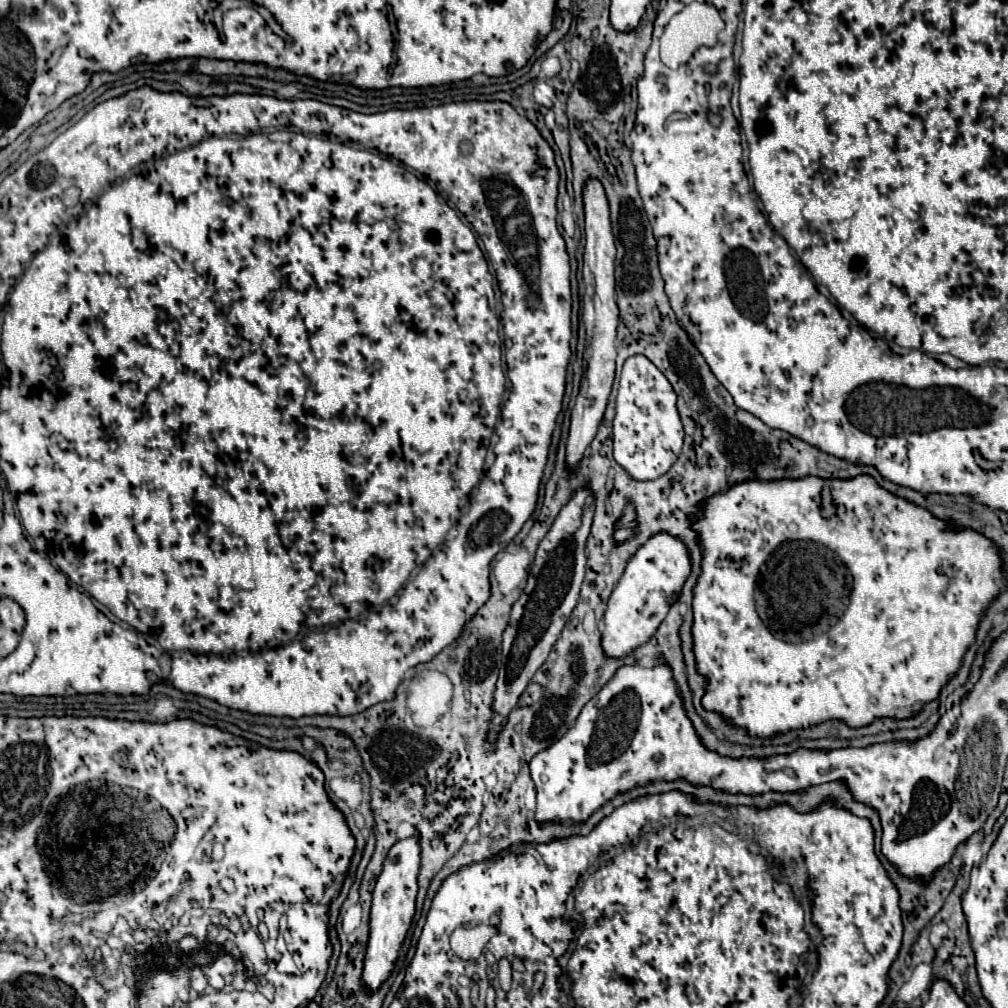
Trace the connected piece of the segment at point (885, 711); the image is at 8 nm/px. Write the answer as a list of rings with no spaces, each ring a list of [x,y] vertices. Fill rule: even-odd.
[[[859,475],[859,477],[855,477],[855,479],[847,479],[847,481],[843,481],[843,479],[833,479],[833,481],[831,481],[831,483],[827,483],[827,481],[821,481],[821,479],[799,479],[799,483],[739,483],[739,487],[733,487],[733,489],[731,489],[731,491],[725,491],[725,493],[723,493],[723,495],[715,495],[715,499],[707,499],[707,511],[703,511],[703,523],[699,523],[699,535],[701,535],[701,545],[703,545],[703,571],[701,571],[701,577],[699,577],[699,581],[697,581],[697,585],[695,585],[695,589],[693,589],[693,593],[695,593],[695,597],[693,597],[693,617],[695,617],[695,621],[693,621],[693,629],[691,629],[691,631],[693,631],[693,637],[695,637],[695,657],[697,657],[697,667],[699,667],[699,673],[703,673],[703,675],[705,675],[705,677],[707,677],[707,679],[709,679],[709,687],[707,687],[707,693],[705,693],[705,697],[703,697],[703,707],[705,707],[705,709],[709,709],[709,711],[719,711],[719,713],[721,713],[721,715],[725,715],[725,717],[727,717],[727,719],[729,719],[729,721],[733,721],[733,723],[735,723],[735,725],[739,725],[739,727],[745,727],[745,729],[747,729],[747,731],[749,731],[749,733],[751,733],[751,731],[755,731],[755,735],[759,735],[759,737],[771,737],[771,735],[777,735],[777,733],[785,733],[785,731],[789,731],[789,729],[799,729],[799,727],[809,727],[809,725],[817,725],[817,723],[823,723],[823,719],[843,719],[843,721],[845,721],[845,723],[855,723],[855,727],[863,727],[863,725],[869,725],[869,723],[871,723],[871,721],[873,721],[873,719],[877,719],[877,717],[897,717],[897,719],[907,719],[907,717],[913,717],[913,715],[915,715],[915,713],[919,713],[919,709],[921,709],[921,705],[923,705],[923,703],[925,703],[925,701],[931,701],[931,699],[937,699],[937,695],[939,695],[939,691],[941,691],[941,689],[943,689],[943,685],[945,685],[945,683],[947,683],[947,681],[949,681],[949,679],[951,679],[951,677],[953,677],[953,675],[955,675],[955,673],[957,673],[957,669],[959,669],[959,667],[961,667],[961,659],[963,659],[963,655],[965,655],[965,651],[967,651],[967,649],[969,649],[969,647],[971,647],[971,645],[973,645],[973,641],[975,641],[975,631],[977,631],[977,625],[979,625],[979,621],[981,621],[981,617],[983,617],[983,615],[985,615],[985,611],[987,611],[987,607],[989,607],[989,603],[991,603],[991,601],[993,601],[993,599],[995,599],[995,597],[997,597],[997,593],[999,593],[999,591],[1001,591],[1001,589],[999,589],[999,587],[997,587],[997,585],[995,585],[995,579],[997,579],[997,577],[999,577],[999,579],[1003,579],[1003,567],[999,567],[999,555],[995,555],[995,551],[991,551],[991,543],[987,543],[987,539],[983,539],[983,535],[975,535],[975,531],[959,531],[959,535],[951,535],[951,531],[943,531],[943,527],[939,527],[939,519],[935,519],[935,517],[933,517],[933,515],[931,515],[931,513],[929,513],[929,511],[923,511],[923,507],[911,507],[911,503],[903,503],[903,499],[895,499],[895,495],[887,495],[887,491],[883,491],[883,489],[881,489],[881,487],[875,487],[875,481],[873,481],[873,479],[871,479],[871,477],[867,477],[867,475]],[[825,489],[829,489],[829,495],[831,495],[831,501],[833,501],[833,507],[831,507],[831,513],[829,513],[829,511],[825,511],[825,507],[823,507],[823,491],[825,491]],[[771,553],[775,553],[775,555],[777,555],[777,557],[779,557],[779,555],[781,555],[781,573],[761,573],[761,575],[759,575],[759,569],[761,569],[761,565],[763,565],[763,563],[765,563],[765,561],[767,561],[767,559],[769,559],[769,557],[771,557]],[[847,571],[849,571],[849,573],[851,573],[851,577],[853,577],[853,589],[851,589],[851,597],[849,597],[849,607],[847,607],[847,609],[845,609],[845,601],[847,601]],[[837,589],[839,589],[839,615],[841,615],[841,613],[843,613],[843,611],[845,611],[845,613],[843,613],[843,615],[841,615],[841,617],[839,617],[839,621],[837,621],[837,623],[835,623],[835,625],[833,625],[833,621],[835,621],[835,619],[837,619]],[[707,667],[709,667],[709,669],[713,669],[713,667],[715,667],[715,669],[717,669],[717,671],[715,671],[715,673],[705,673],[705,669],[707,669]]]

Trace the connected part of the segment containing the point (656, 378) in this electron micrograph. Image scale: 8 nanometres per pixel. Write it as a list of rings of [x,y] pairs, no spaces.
[[[633,355],[625,361],[619,381],[619,393],[615,403],[615,419],[613,419],[613,457],[625,469],[625,473],[635,481],[651,481],[661,477],[671,469],[675,459],[683,447],[683,425],[677,411],[677,395],[667,381],[667,377],[645,357]]]

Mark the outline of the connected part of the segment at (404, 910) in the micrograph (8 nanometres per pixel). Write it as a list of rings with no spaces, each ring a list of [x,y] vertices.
[[[419,833],[397,841],[383,863],[383,871],[377,877],[377,885],[373,891],[371,905],[371,931],[369,931],[369,947],[365,955],[363,981],[371,991],[379,989],[379,985],[389,977],[393,963],[397,959],[399,947],[407,935],[411,919],[415,915],[415,897],[417,897],[417,873],[421,867],[421,837]]]

